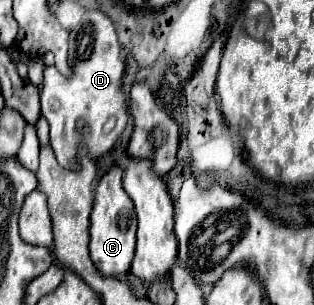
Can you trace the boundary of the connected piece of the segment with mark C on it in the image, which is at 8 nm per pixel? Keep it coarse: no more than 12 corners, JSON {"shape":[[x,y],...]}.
{"shape":[[113,166],[97,184],[91,258],[103,276],[127,274],[137,214]]}

